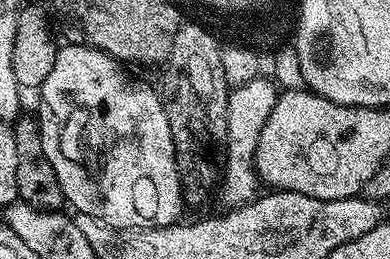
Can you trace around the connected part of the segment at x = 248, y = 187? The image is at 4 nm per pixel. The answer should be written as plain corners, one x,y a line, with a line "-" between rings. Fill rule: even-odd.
260,75
230,90
227,98
227,162
221,165
223,182
219,185
219,197
227,207
238,207
255,200
261,193
261,182
255,171
257,143
261,139
261,131
269,119
275,106
277,85
274,80

